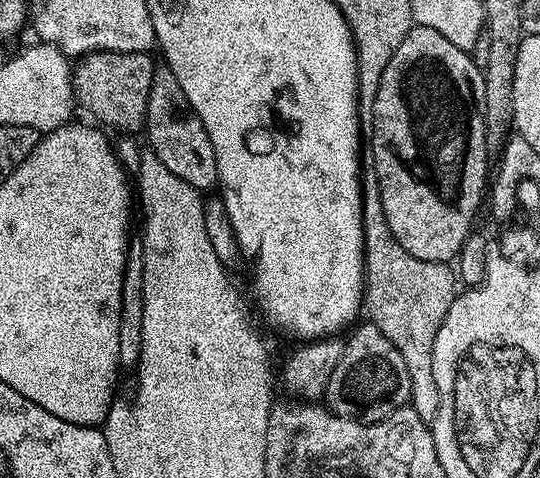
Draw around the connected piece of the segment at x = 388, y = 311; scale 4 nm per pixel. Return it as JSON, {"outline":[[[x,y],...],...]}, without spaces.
{"outline":[[[373,176],[363,177],[362,180],[362,227],[364,228],[364,310],[369,321],[376,324],[376,328],[380,328],[380,332],[384,332],[384,336],[388,336],[388,340],[392,340],[392,344],[396,344],[396,352],[400,352],[400,357],[404,359],[404,364],[408,368],[408,380],[410,381],[410,400],[409,409],[416,413],[426,421],[427,424],[433,423],[436,416],[436,408],[440,408],[440,392],[436,389],[436,376],[432,376],[432,348],[436,344],[436,332],[440,332],[440,324],[444,324],[444,316],[448,316],[448,308],[452,308],[456,297],[456,274],[453,269],[445,262],[429,262],[428,260],[420,260],[416,256],[412,256],[408,251],[400,245],[392,236],[392,232],[386,223],[384,216],[384,204],[380,200],[380,188],[378,187],[378,179]]]}

